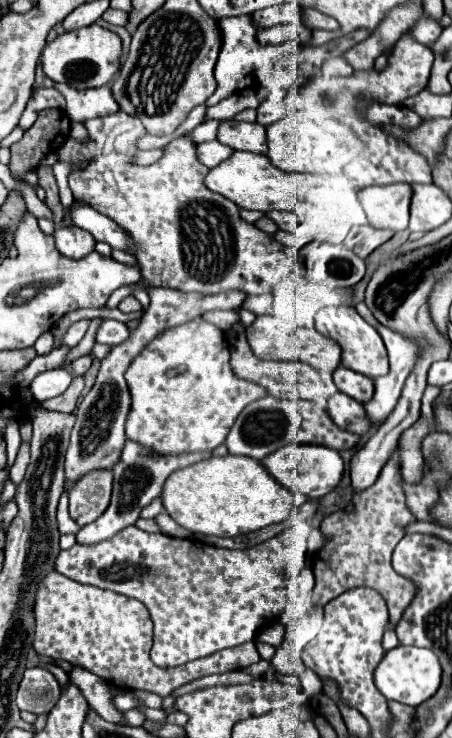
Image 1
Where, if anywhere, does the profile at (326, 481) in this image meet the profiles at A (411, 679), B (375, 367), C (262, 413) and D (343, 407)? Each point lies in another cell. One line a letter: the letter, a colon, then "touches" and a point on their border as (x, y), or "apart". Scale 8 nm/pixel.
A: apart
B: apart
C: touches (302, 443)
D: apart

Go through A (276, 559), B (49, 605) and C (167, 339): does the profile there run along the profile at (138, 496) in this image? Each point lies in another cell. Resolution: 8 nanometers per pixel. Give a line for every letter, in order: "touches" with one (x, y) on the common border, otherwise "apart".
A: touches (105, 539)
B: apart
C: touches (164, 453)

